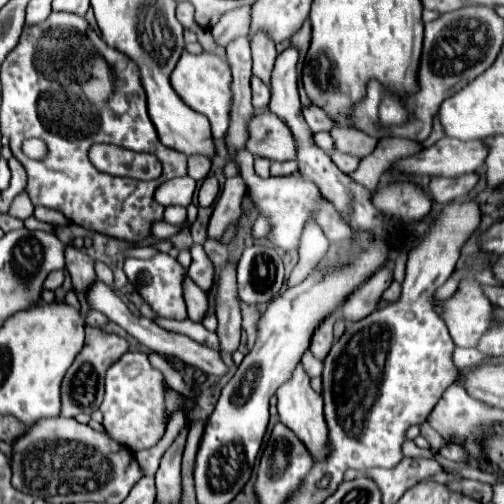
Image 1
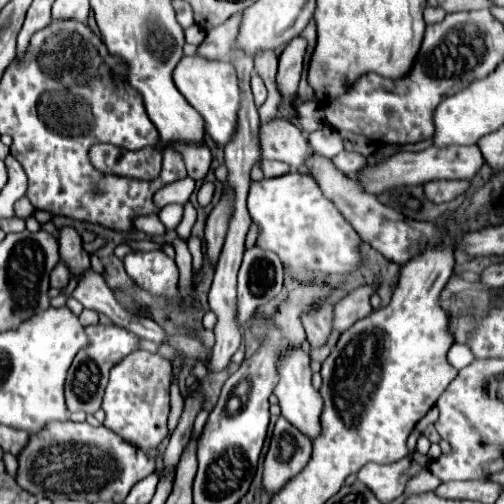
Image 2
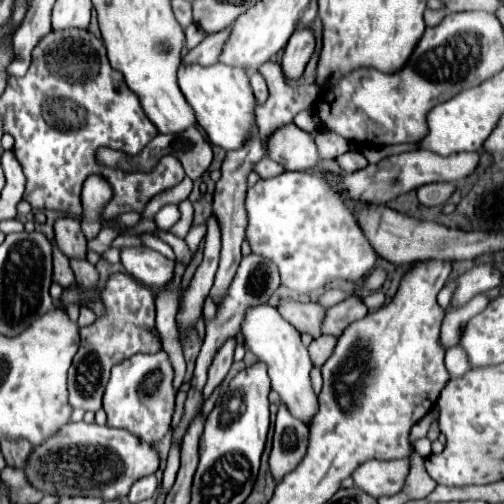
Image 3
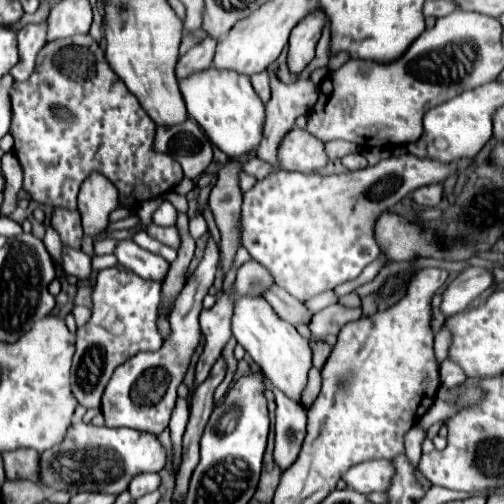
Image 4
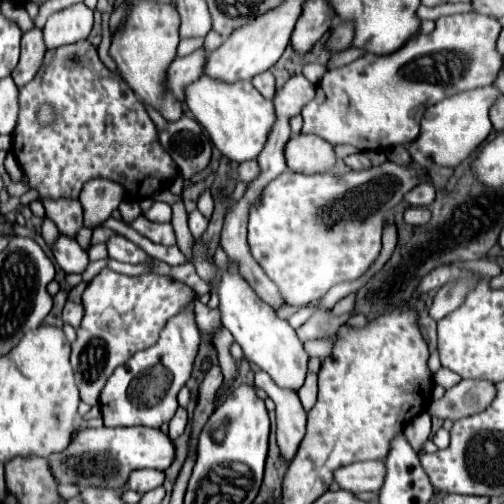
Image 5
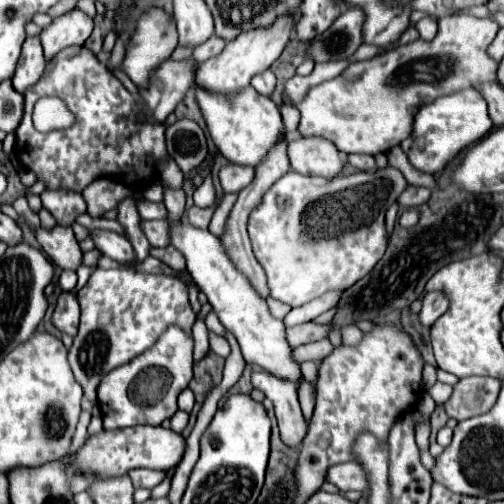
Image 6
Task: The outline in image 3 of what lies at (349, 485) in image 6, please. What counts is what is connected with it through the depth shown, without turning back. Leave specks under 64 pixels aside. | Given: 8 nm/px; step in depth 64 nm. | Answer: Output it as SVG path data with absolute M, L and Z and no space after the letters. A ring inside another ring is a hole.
M410 458L402 460L370 460L354 470L354 484L374 498L394 496L402 490L410 472Z

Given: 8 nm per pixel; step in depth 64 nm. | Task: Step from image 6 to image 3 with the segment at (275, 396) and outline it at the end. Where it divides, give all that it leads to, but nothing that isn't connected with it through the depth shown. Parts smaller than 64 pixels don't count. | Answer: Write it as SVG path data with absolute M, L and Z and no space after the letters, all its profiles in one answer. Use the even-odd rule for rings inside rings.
M280 404L272 452L268 458L272 478L276 478L280 482L288 472L292 472L300 464L300 460L304 458L306 448L308 448L306 424L292 418L290 412L286 410L286 406Z

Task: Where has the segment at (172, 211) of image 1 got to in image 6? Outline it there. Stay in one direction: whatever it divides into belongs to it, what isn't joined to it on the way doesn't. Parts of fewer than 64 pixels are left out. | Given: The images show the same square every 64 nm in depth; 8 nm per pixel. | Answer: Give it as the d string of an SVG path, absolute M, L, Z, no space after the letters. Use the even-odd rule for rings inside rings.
M138 202L138 212L142 220L162 220L164 216L168 216L166 206L154 202Z

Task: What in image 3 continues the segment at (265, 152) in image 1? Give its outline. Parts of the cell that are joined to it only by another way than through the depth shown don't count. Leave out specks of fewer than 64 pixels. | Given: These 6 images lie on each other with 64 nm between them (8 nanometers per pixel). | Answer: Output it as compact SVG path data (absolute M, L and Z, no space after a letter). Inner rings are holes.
M296 124L280 128L280 132L272 136L272 148L268 148L268 156L274 162L280 162L286 170L308 170L320 160L314 136L300 130Z

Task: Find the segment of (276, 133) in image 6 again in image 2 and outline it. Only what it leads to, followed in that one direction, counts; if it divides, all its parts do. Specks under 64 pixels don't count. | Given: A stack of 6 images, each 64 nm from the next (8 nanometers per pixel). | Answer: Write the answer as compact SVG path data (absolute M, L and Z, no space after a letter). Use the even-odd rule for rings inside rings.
M184 56L174 70L174 84L188 100L188 104L204 116L208 136L216 144L226 144L236 128L236 114L240 106L238 78L234 66L228 60L200 60L200 56Z

